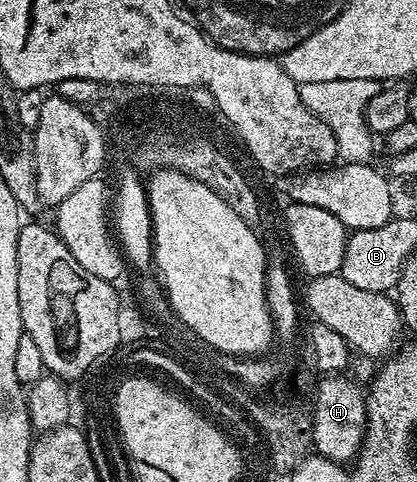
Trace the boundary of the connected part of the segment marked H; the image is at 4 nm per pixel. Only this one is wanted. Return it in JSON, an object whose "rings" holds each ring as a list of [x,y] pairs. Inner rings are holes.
{"rings":[[[330,374],[317,381],[318,390],[316,389],[313,393],[312,401],[313,447],[316,449],[317,455],[327,456],[328,459],[339,462],[350,462],[362,449],[362,440],[366,436],[366,398],[363,389],[360,390],[357,387],[360,388],[353,379],[342,374]]]}

